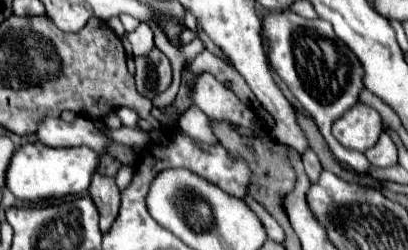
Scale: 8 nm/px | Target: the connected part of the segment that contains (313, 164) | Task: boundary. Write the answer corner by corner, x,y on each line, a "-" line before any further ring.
307,149
305,155
301,155
301,159
303,159
303,165
305,165
309,181
317,179
317,175
321,173
321,163
319,163
319,157
313,153
313,149

